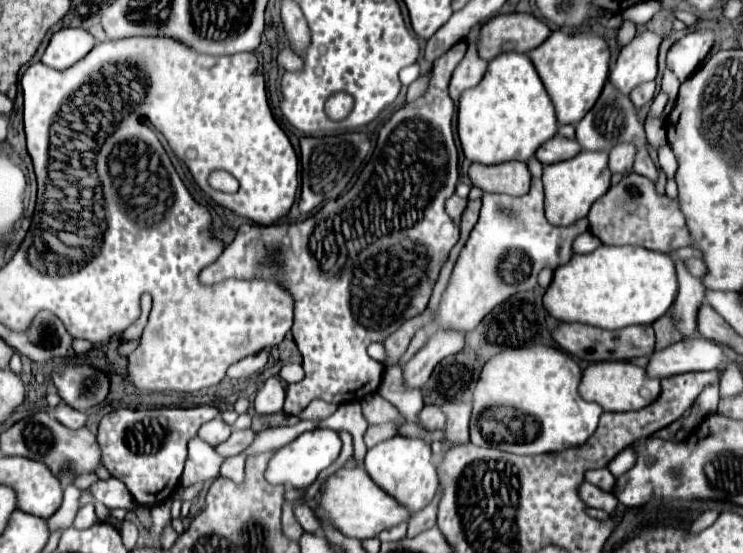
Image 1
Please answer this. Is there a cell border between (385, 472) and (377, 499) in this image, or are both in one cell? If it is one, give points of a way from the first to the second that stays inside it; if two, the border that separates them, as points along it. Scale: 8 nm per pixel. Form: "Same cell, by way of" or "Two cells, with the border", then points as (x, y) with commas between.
Two cells, with the border (364, 468), (366, 473), (372, 478), (372, 481), (382, 491), (385, 491), (400, 505), (409, 510), (409, 516)

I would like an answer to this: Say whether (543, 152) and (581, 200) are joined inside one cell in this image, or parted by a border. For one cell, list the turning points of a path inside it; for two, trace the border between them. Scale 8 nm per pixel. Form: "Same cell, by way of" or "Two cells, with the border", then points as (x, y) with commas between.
Two cells, with the border (545, 166), (554, 163), (559, 163), (562, 161), (567, 161), (568, 159), (576, 157), (576, 155), (578, 155), (578, 153), (581, 153), (583, 150)

